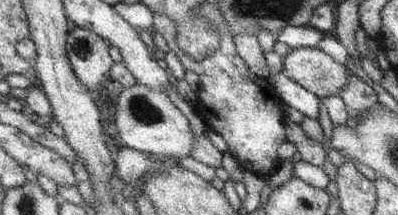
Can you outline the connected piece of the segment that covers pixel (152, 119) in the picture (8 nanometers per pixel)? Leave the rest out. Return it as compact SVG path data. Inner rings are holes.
M136 84L122 88L115 106L115 126L121 137L122 146L159 158L173 157L179 160L192 154L191 150L197 137L191 131L189 120L166 93Z

